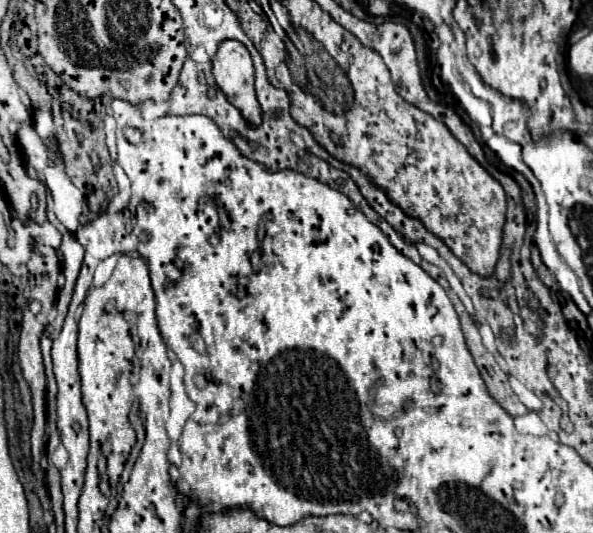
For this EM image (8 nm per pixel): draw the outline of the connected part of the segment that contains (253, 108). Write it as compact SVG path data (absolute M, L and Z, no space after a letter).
M227 39L219 45L213 59L213 75L227 99L247 117L251 125L261 123L261 107L255 97L255 69L247 47L241 41Z

